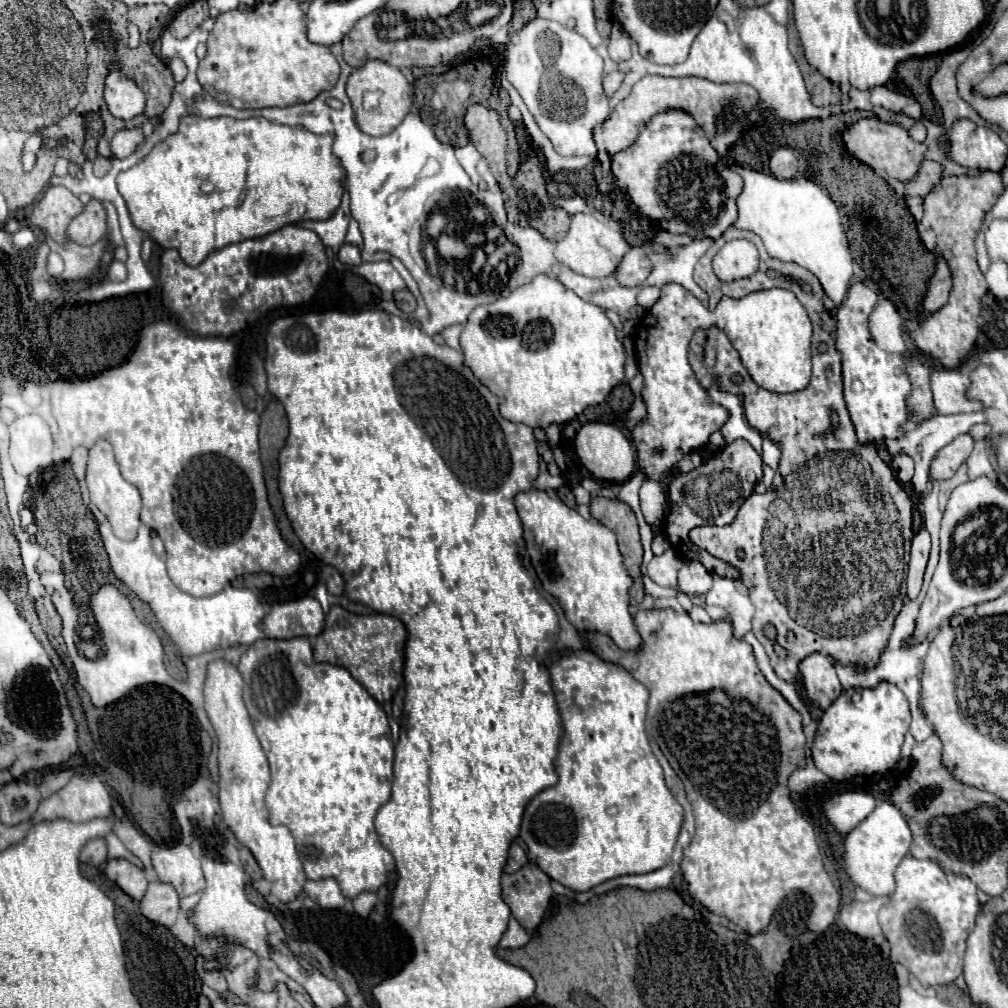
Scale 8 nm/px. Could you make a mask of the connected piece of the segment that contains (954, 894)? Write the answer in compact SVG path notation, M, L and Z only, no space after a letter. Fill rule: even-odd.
M906 856L896 868L896 890L880 908L880 926L890 942L890 960L900 962L922 986L942 986L962 974L966 938L980 910L976 884L962 876L946 874L934 860Z

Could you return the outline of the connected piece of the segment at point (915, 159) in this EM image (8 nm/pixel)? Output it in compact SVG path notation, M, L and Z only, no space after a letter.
M876 118L858 120L858 124L854 124L854 128L848 128L844 132L844 144L846 144L846 148L850 148L850 152L854 152L854 156L858 156L860 162L870 164L870 168L874 168L878 172L878 176L882 176L886 180L896 180L902 184L910 182L918 174L918 170L924 162L924 154L928 150L926 144L914 142L902 126L886 124Z

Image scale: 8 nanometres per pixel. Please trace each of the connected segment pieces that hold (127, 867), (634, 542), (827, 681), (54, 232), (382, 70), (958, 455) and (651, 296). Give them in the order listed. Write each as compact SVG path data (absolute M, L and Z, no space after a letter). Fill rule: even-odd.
M108 860L104 874L108 880L118 884L134 900L142 900L142 896L148 888L144 870L128 860Z
M596 496L592 498L590 514L604 526L612 528L614 534L618 536L618 548L624 556L626 570L634 578L634 586L630 590L630 604L638 606L644 598L644 584L642 584L642 574L640 574L642 542L638 534L638 520L632 508L620 500Z
M810 654L806 660L802 660L800 674L804 678L810 702L822 710L826 710L842 694L834 662L822 654Z
M48 186L34 204L30 224L38 226L46 236L58 244L66 244L66 228L74 216L84 210L84 204L64 186Z
M368 60L364 66L356 68L348 78L346 90L348 90L348 96L352 100L352 106L354 106L354 112L356 112L356 122L360 126L360 130L370 134L370 136L390 134L412 108L412 84L406 80L406 76L396 66L392 66L384 60ZM374 90L382 92L380 104L372 110L366 110L362 106L364 92L374 92Z
M960 434L954 438L954 442L940 448L930 464L930 476L934 480L948 480L954 476L958 466L966 462L974 446L974 440L970 434Z
M642 288L640 292L638 292L638 304L642 306L642 308L650 308L650 304L654 304L654 300L658 300L658 288Z

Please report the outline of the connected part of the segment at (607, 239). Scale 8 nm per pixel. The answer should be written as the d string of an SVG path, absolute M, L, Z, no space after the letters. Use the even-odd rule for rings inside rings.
M588 214L572 216L572 226L570 226L568 234L560 242L556 242L556 258L562 264L566 264L568 268L572 268L574 272L584 274L584 276L604 278L604 276L614 274L618 264L620 264L620 260L630 250L628 242L620 234L620 230L600 222L603 216L601 215L600 217L596 219L596 217L588 216Z

